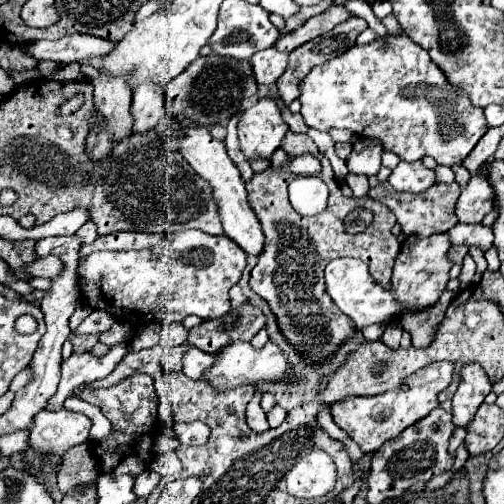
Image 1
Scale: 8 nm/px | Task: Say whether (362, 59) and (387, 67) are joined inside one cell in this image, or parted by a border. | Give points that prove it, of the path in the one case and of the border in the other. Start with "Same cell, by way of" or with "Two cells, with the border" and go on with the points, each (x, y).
Same cell, by way of (374, 56)

